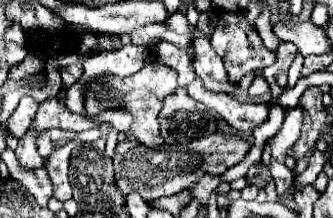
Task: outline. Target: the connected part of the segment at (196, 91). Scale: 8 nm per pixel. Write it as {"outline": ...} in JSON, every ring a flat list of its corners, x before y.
{"outline":[[196,78,188,86,188,94,202,102,212,112,220,114,236,132,252,132,256,126,266,122,268,118,268,104,252,104,252,102,238,102,228,94,214,94,204,90,202,80]]}

